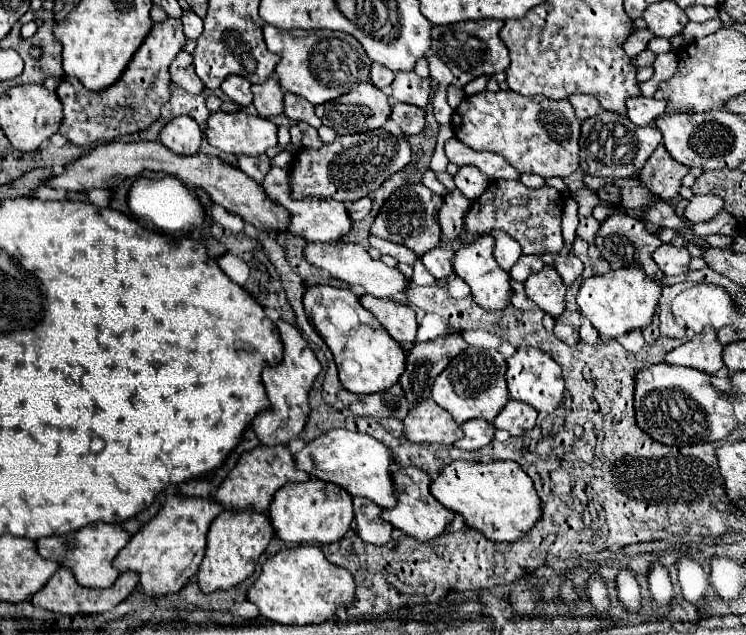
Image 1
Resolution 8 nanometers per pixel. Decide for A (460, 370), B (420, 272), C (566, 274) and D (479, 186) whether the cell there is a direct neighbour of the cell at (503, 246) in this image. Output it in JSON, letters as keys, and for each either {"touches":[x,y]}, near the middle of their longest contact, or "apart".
{"A":"apart","B":"apart","C":"apart","D":"apart"}

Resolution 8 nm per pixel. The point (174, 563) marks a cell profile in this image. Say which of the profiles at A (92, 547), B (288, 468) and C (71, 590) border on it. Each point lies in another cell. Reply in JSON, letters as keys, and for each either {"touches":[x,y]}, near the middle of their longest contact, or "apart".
{"A":{"touches":[117,554]},"B":{"touches":[218,503]},"C":{"touches":[133,573]}}

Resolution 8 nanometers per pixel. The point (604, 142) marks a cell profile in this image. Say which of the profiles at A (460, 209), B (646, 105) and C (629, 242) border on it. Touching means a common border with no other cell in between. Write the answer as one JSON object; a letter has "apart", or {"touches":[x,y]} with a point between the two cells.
{"A":"apart","B":{"touches":[635,124]},"C":"apart"}

